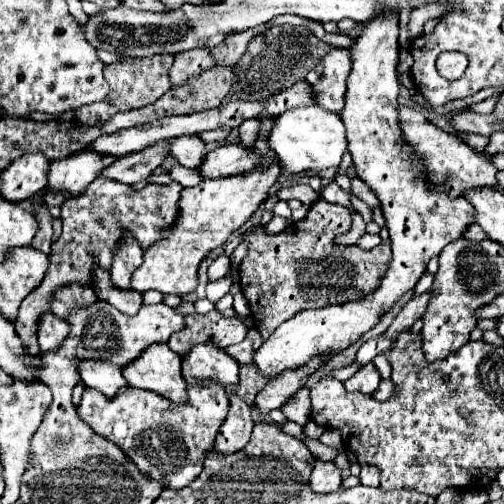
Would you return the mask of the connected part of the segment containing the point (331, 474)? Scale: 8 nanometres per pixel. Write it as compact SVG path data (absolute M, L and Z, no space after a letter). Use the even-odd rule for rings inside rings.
M315 462L313 474L309 478L311 490L317 494L329 494L341 486L341 470L333 462Z

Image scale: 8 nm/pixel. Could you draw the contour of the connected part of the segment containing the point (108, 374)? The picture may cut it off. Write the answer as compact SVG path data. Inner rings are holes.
M79 362L79 374L87 388L101 390L105 396L115 396L119 388L127 386L127 380L121 374L121 368L111 366L111 362Z

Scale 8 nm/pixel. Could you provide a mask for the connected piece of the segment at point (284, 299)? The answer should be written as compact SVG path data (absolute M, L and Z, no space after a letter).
M317 198L311 204L309 214L303 220L287 226L281 234L271 236L265 232L263 226L253 228L253 232L247 236L247 254L239 266L239 276L241 276L239 284L241 284L245 298L253 306L253 320L263 340L267 340L287 318L299 314L299 310L323 308L331 304L345 304L377 288L391 260L391 242L389 240L381 242L373 250L361 250L357 246L345 246L345 248L335 246L333 238L337 234L347 232L349 228L351 228L351 212L339 204L329 204L323 198Z

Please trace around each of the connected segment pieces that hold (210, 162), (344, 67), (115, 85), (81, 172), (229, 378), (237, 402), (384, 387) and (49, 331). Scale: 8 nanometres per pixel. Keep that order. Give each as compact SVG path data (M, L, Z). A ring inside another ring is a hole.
M223 144L205 154L203 162L197 166L201 178L225 178L233 174L241 174L259 166L259 156L251 154L241 144Z
M345 48L331 50L319 64L307 74L307 82L313 88L315 104L327 112L341 114L345 102L345 80L351 70L351 54Z
M171 54L151 56L151 58L131 58L131 60L121 60L117 64L109 64L105 68L105 80L111 86L107 98L103 102L95 102L95 104L79 108L77 120L81 124L97 126L97 124L103 124L105 120L109 120L117 112L135 110L135 108L143 108L147 104L153 104L171 88L171 82L169 82L169 68L171 66L173 66Z
M81 150L79 154L51 162L49 188L55 192L67 192L71 196L83 194L83 190L107 168L115 158L99 154L95 150Z
M197 344L183 358L183 378L191 386L207 382L231 386L239 382L239 364L225 350L209 344Z
M233 394L229 400L229 414L219 428L213 450L219 454L235 454L251 440L251 432L251 408L239 396Z
M383 380L379 390L373 394L375 400L389 400L395 394L395 384L391 380Z
M45 314L39 320L39 332L37 332L41 352L59 350L59 346L63 344L63 338L67 338L67 332L71 332L67 322L61 322L55 314Z

